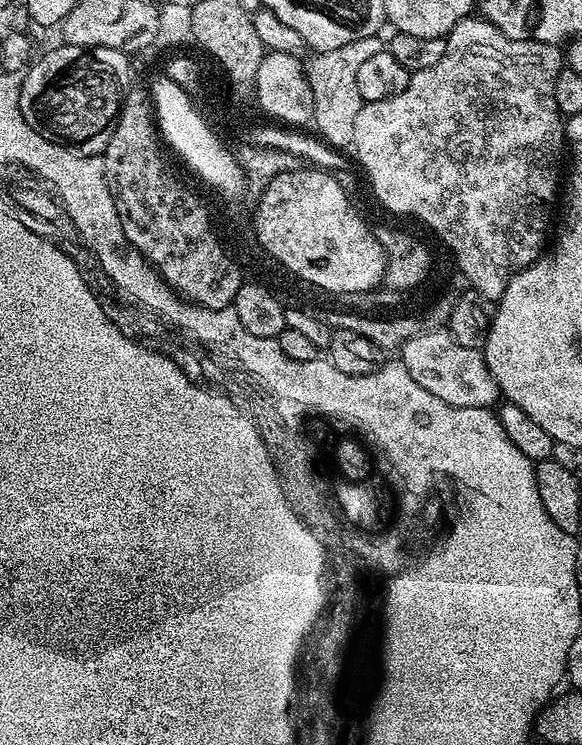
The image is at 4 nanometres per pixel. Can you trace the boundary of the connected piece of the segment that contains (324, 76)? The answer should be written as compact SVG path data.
M379 35L358 38L358 42L346 42L338 50L316 52L313 60L306 64L310 90L313 92L312 120L321 137L337 150L351 149L354 145L354 122L358 122L361 106L358 94L358 70L366 58L385 51L386 44Z

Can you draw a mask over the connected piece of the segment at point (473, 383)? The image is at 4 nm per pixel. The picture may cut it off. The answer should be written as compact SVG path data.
M448 330L427 331L410 338L398 352L399 359L410 370L410 378L418 382L434 398L450 402L450 406L459 408L492 408L498 400L496 380L490 374L488 363L481 349L467 348L456 343Z

